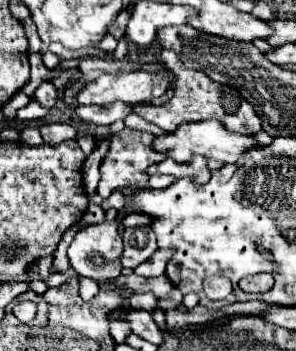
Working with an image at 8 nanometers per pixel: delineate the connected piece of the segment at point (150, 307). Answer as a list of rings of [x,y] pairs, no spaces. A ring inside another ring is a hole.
[[[143,292],[143,294],[133,294],[129,298],[129,306],[135,310],[145,310],[145,312],[155,312],[159,310],[157,306],[157,298],[151,292]]]

